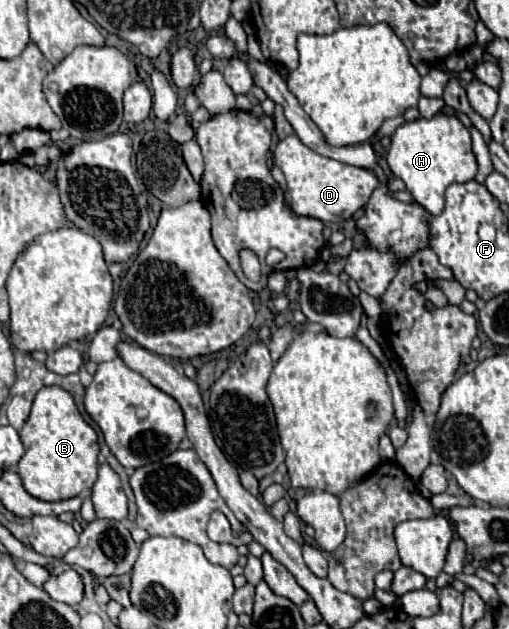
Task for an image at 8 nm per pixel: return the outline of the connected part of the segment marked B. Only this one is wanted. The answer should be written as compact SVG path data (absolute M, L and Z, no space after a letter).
M43 387L35 395L29 419L19 435L25 445L19 475L31 495L43 501L63 501L93 487L99 467L97 433L81 417L69 391L63 391L63 387Z

